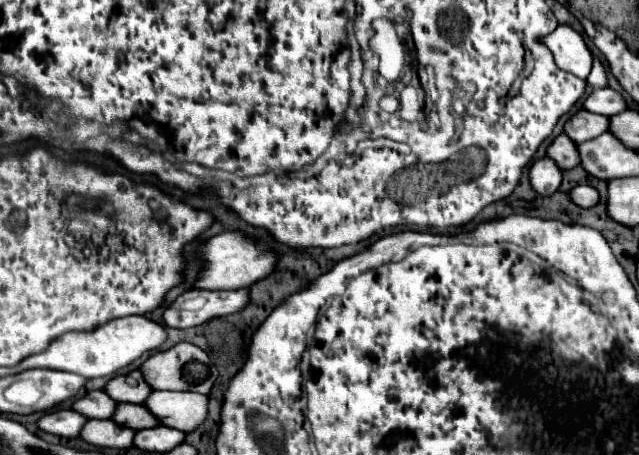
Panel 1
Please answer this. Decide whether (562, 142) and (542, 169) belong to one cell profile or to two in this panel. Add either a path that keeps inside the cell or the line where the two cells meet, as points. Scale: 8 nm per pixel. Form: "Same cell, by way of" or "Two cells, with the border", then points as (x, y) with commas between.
Two cells, with the border (547, 156), (550, 157), (550, 159), (553, 159), (558, 164), (558, 167), (560, 167), (560, 169), (564, 170)

